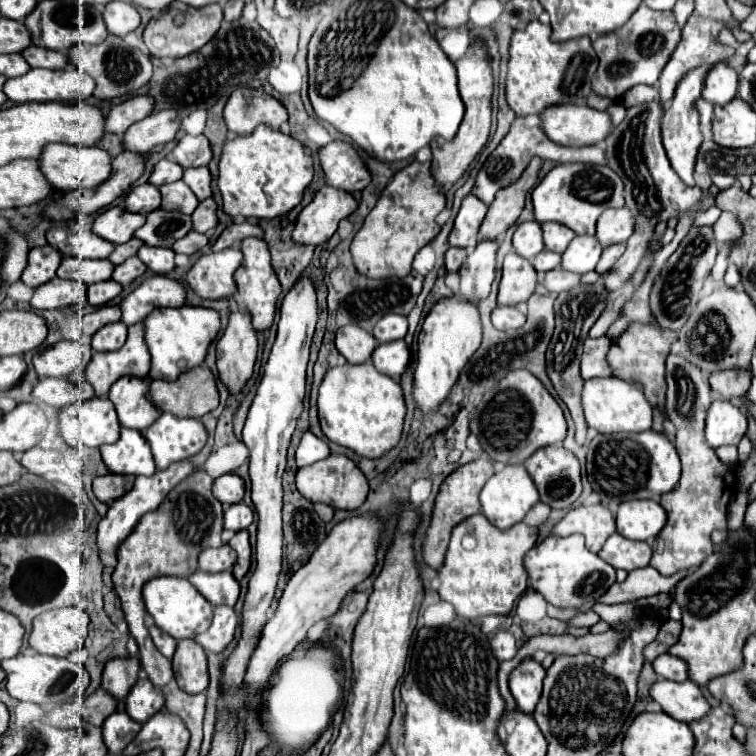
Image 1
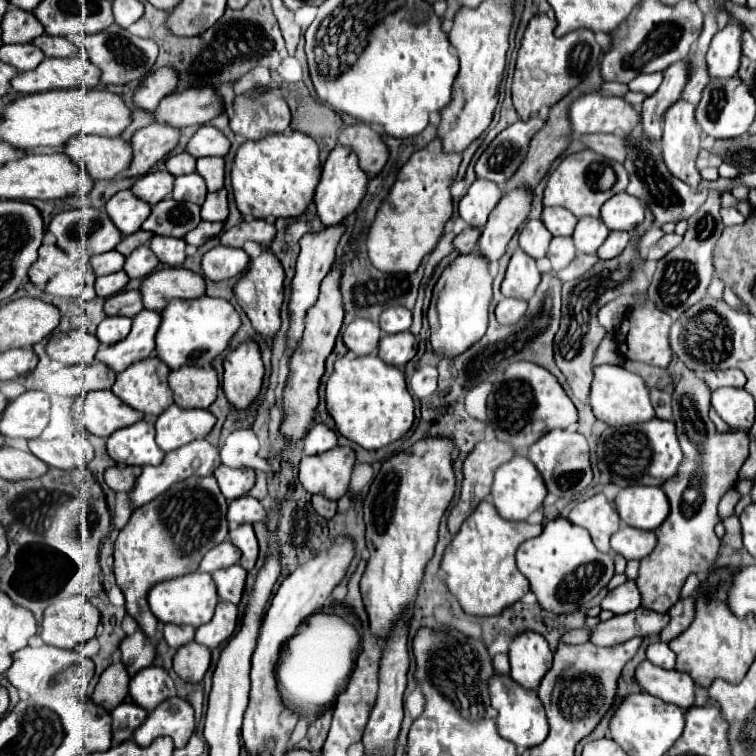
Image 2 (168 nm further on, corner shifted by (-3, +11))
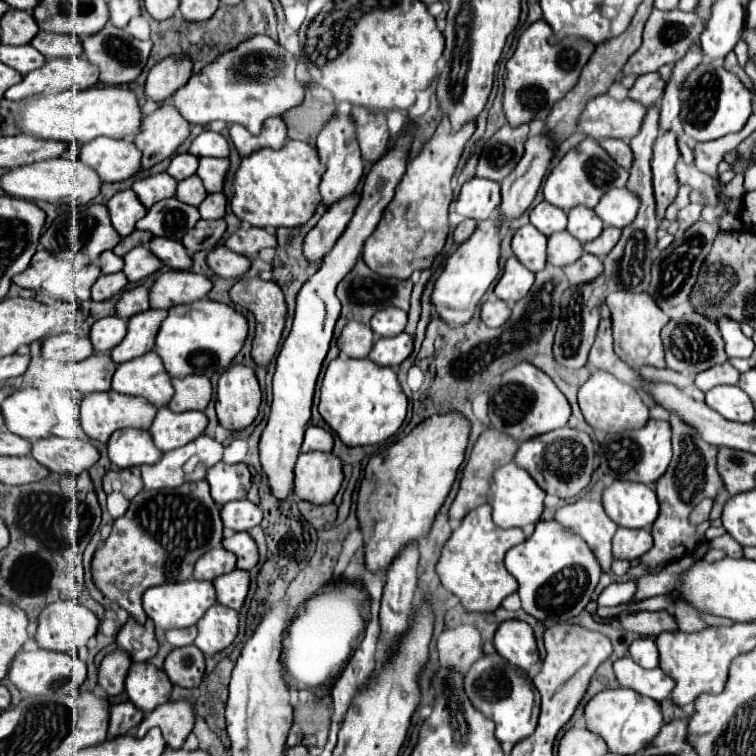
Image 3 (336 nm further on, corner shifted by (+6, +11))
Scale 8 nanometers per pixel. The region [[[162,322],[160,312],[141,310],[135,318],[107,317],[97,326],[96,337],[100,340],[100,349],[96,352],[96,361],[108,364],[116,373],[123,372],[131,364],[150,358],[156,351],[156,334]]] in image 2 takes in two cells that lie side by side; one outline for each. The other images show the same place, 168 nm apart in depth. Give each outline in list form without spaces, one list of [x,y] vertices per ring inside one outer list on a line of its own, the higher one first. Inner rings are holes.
[[[141,310],[132,319],[132,328],[124,340],[101,346],[96,352],[96,361],[108,364],[116,373],[123,372],[131,364],[150,358],[156,351],[156,334],[162,322],[160,312]]]
[[[107,317],[97,326],[96,337],[100,345],[107,347],[124,340],[132,328],[132,319],[126,317]]]

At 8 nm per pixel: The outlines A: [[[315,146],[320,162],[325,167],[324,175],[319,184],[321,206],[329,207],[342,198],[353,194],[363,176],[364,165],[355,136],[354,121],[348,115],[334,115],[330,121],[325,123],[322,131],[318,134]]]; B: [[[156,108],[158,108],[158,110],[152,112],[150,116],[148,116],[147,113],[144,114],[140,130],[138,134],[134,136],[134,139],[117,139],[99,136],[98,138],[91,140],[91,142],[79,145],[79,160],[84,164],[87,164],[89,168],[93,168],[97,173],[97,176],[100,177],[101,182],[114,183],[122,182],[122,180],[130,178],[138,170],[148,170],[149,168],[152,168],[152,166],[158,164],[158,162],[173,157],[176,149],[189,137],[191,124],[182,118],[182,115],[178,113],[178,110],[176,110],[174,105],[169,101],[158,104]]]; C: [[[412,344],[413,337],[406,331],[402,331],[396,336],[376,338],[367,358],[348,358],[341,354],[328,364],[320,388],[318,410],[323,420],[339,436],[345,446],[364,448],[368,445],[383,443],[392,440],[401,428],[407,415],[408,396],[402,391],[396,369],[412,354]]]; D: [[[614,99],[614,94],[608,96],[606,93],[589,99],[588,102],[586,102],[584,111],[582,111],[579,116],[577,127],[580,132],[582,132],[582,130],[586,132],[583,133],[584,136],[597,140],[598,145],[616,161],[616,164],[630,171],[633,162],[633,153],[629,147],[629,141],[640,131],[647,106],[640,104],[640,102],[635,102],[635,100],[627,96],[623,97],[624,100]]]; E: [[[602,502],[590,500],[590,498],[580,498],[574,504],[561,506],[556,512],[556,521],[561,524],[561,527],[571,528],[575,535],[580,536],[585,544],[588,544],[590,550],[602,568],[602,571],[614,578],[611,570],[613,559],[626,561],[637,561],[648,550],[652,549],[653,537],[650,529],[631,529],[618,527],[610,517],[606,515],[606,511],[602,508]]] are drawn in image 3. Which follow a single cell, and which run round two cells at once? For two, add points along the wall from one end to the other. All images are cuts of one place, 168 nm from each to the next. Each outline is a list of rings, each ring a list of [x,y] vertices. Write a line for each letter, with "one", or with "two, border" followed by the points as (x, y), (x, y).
A: one
B: two, border (131, 139), (131, 142), (140, 152), (139, 169)
C: two, border (367, 358), (377, 365), (389, 366), (395, 370)
D: two, border (597, 140), (603, 137), (616, 137), (628, 143)
E: two, border (618, 527), (610, 542), (613, 558)

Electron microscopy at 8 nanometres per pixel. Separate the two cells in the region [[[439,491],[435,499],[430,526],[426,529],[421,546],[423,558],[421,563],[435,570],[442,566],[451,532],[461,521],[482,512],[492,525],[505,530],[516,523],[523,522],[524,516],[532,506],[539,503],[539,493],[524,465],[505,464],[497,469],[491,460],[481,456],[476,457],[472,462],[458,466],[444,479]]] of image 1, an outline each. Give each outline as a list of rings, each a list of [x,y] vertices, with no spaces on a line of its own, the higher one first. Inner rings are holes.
[[[478,456],[472,462],[458,466],[455,471],[444,479],[440,492],[438,492],[435,499],[436,503],[434,503],[430,526],[426,529],[426,535],[422,539],[422,564],[435,570],[442,566],[454,526],[481,512],[480,491],[482,491],[487,479],[494,475],[496,469],[496,465],[491,460]]]
[[[505,464],[498,467],[494,475],[487,479],[480,491],[479,500],[481,512],[488,521],[498,529],[505,530],[516,523],[523,522],[524,516],[532,506],[539,503],[539,493],[524,465]]]

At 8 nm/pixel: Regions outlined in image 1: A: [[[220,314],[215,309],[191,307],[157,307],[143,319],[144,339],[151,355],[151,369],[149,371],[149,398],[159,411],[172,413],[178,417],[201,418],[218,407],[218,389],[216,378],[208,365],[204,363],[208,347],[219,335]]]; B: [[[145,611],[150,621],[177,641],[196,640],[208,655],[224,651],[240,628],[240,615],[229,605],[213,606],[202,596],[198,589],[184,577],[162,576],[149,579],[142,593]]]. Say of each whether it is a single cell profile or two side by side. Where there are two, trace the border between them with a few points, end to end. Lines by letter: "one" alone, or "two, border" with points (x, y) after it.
A: two, border (203, 363), (183, 371), (174, 379), (148, 378)
B: two, border (213, 606), (209, 625), (193, 637)

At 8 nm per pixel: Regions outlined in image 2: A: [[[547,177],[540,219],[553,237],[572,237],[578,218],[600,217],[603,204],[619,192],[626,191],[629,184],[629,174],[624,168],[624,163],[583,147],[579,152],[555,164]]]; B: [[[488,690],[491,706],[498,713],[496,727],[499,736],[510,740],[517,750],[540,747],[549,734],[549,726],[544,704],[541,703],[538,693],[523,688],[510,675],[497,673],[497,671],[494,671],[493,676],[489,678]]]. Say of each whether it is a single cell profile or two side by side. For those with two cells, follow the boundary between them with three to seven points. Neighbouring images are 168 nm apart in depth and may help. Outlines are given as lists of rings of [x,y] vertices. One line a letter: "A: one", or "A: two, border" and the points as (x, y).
A: two, border (544, 206), (559, 205), (565, 207), (577, 219)
B: one

